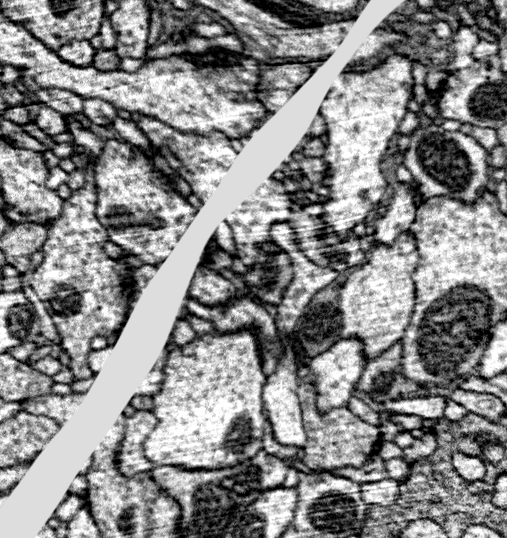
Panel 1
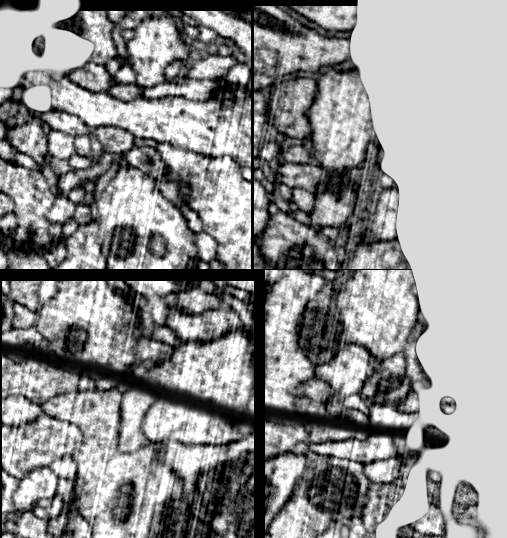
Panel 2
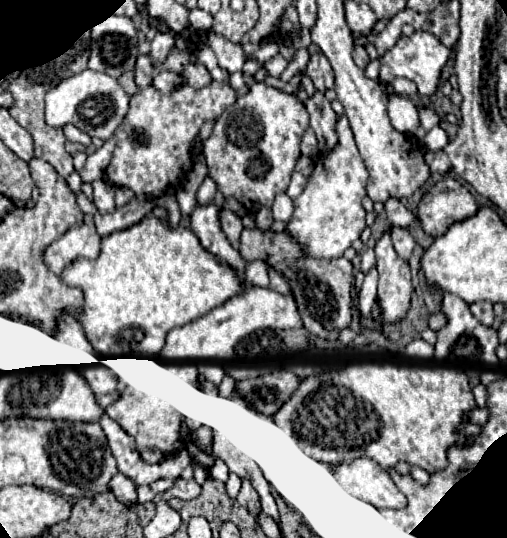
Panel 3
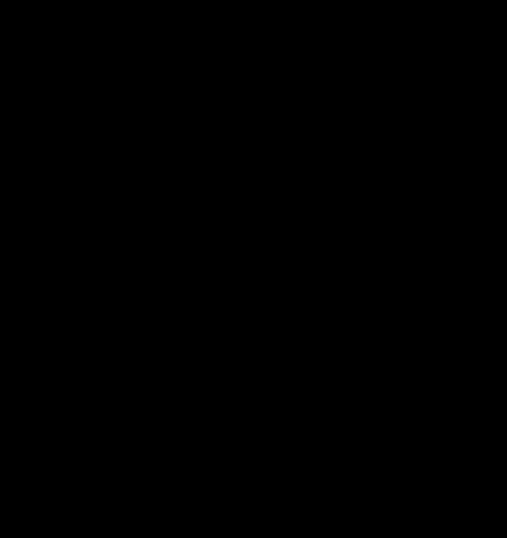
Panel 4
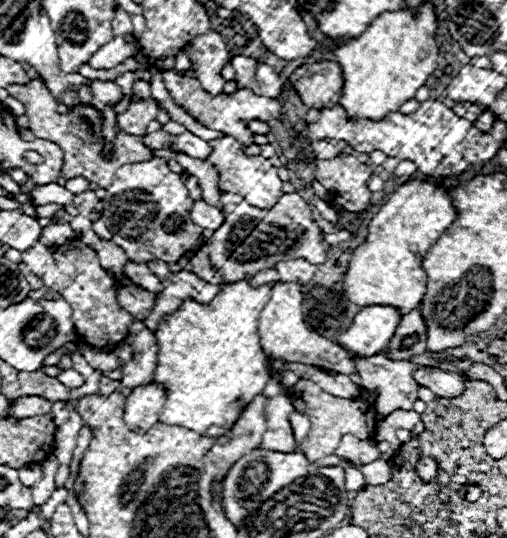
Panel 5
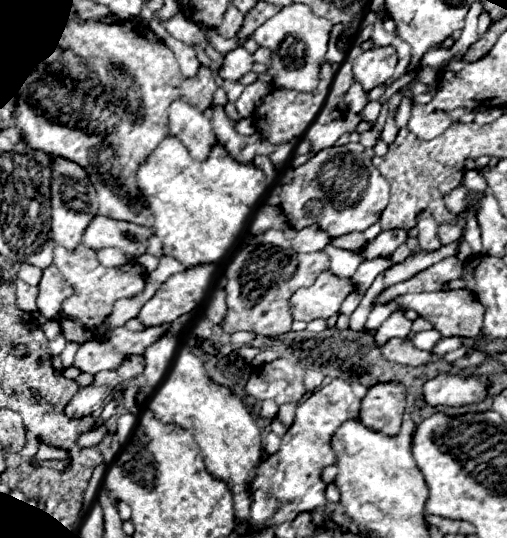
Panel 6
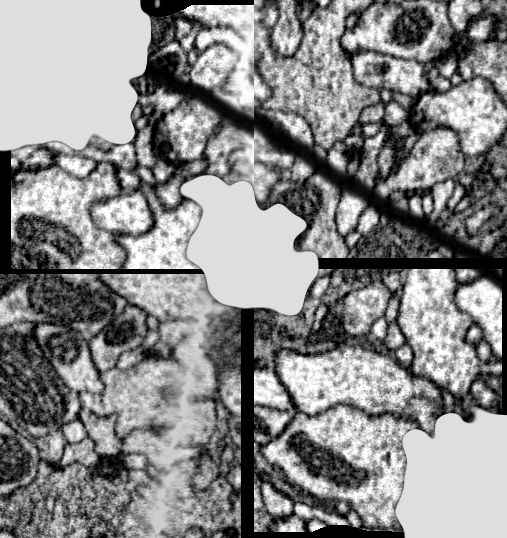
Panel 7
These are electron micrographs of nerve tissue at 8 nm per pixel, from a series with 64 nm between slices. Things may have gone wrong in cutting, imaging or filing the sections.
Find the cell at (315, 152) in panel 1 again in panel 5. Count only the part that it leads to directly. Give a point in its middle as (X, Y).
(323, 150)

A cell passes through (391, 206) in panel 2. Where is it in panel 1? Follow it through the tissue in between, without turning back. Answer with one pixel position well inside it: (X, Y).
(402, 214)

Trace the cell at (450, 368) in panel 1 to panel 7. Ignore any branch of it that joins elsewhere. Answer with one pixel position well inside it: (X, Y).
(375, 466)

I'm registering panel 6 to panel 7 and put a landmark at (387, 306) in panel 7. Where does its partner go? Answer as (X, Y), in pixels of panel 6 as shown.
(290, 397)

